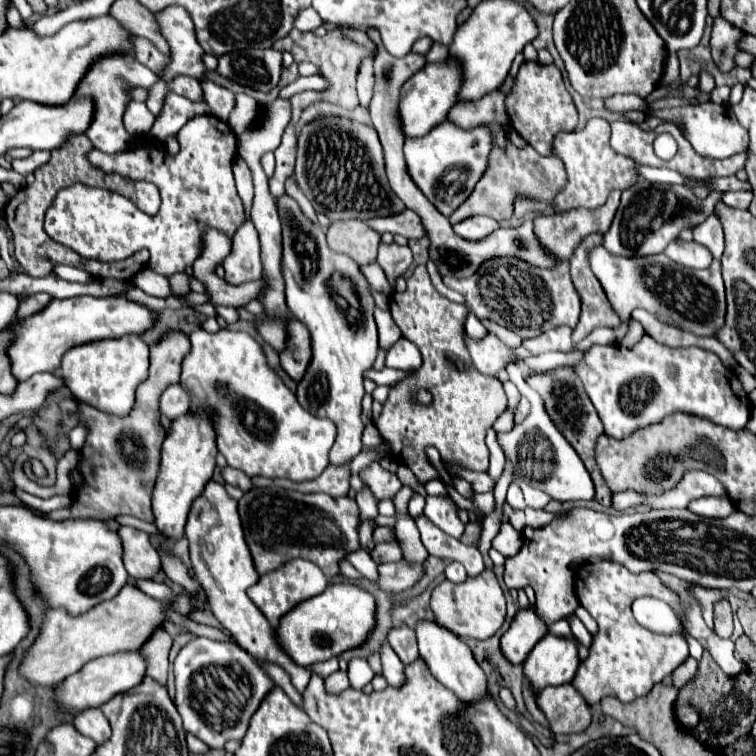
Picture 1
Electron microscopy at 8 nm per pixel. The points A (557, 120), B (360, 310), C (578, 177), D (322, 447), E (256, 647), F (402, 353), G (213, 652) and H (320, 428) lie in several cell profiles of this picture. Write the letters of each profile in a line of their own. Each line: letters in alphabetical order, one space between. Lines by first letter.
A
B
C
D H
E
F
G

